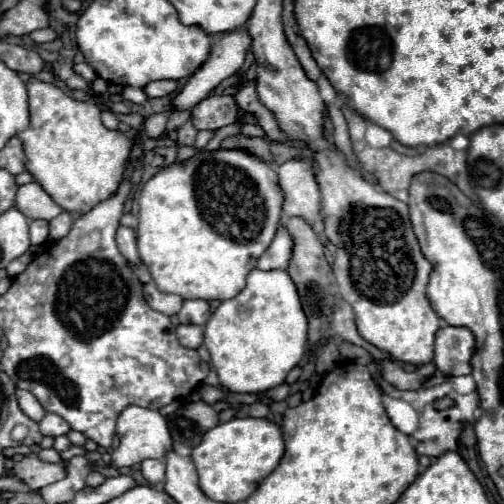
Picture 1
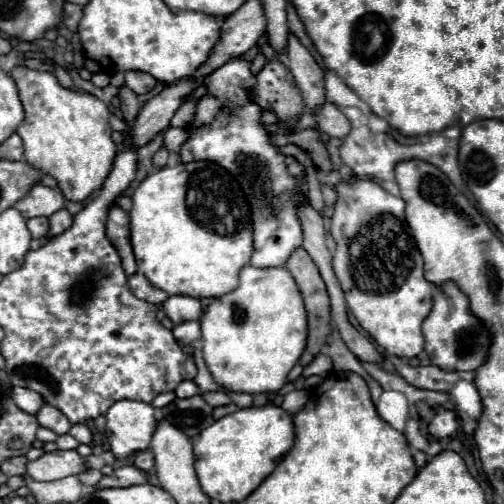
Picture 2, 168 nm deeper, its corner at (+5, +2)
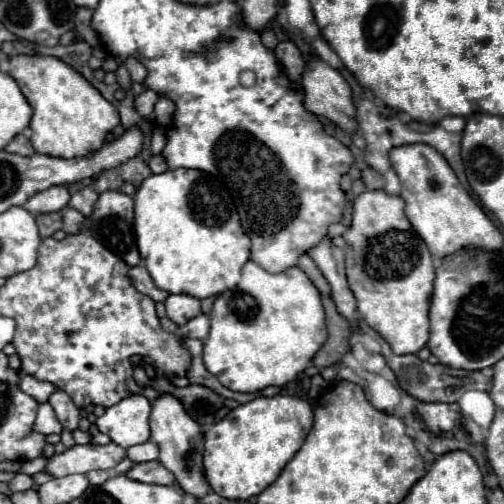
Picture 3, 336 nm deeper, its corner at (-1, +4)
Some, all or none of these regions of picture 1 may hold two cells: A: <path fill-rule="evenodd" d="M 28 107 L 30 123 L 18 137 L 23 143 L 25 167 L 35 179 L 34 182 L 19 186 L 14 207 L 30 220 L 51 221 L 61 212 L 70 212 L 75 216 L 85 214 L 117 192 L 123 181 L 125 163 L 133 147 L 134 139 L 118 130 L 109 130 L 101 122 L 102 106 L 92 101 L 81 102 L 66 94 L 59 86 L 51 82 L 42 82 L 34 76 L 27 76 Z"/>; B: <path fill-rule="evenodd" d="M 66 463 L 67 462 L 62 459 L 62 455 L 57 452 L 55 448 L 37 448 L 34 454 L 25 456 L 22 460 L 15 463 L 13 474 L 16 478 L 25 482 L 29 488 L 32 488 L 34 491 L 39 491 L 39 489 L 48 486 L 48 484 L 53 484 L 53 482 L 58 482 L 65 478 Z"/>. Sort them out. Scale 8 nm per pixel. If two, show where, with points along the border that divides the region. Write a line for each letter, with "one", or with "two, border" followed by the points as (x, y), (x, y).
A: two, border (35, 181), (49, 195), (64, 210)
B: two, border (34, 452), (44, 461), (56, 462), (62, 460)

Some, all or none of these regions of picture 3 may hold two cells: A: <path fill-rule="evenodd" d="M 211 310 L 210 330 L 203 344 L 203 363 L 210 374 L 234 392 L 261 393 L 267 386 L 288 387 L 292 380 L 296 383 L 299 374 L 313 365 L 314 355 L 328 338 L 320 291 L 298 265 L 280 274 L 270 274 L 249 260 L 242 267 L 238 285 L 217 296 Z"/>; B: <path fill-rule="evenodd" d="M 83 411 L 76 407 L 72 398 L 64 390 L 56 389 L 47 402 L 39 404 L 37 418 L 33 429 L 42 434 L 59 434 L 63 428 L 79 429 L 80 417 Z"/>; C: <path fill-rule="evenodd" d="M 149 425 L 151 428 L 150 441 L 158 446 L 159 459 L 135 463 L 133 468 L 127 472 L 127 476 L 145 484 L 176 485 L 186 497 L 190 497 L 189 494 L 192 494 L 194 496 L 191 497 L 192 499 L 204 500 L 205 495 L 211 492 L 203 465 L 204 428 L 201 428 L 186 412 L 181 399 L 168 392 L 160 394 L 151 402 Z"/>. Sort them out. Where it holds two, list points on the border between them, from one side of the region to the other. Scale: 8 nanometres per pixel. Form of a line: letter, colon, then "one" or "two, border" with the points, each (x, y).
A: one
B: two, border (47, 402), (51, 405), (53, 412), (63, 427)
C: two, border (159, 459), (173, 475), (176, 484)

